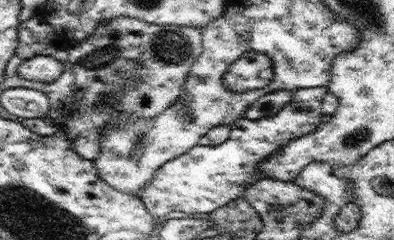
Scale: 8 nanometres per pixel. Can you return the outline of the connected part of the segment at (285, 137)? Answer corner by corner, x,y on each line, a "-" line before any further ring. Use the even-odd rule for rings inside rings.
317,86
313,90
295,90
291,92
291,100
273,116
269,118
259,118
259,120
247,120
247,118
239,118
235,120
235,124
229,126
229,138
219,144
219,146
193,146
191,150
187,150
185,154
181,154
179,158
169,160
167,164
163,164
155,176
151,178
151,182
147,182
147,186
143,188
143,192
139,194
141,202
145,204
145,210
157,220
167,216
169,212
185,212
185,214
211,214
213,210
217,210
219,206
225,206
231,200
237,200
245,194
245,188
253,182
257,182
259,178
265,178
261,174
261,164
267,158
271,158
271,154
281,152
281,148
293,140
293,138
301,138
307,134
313,134
317,130
317,126
325,120
323,112
321,112
321,102
325,98
329,90
325,86

